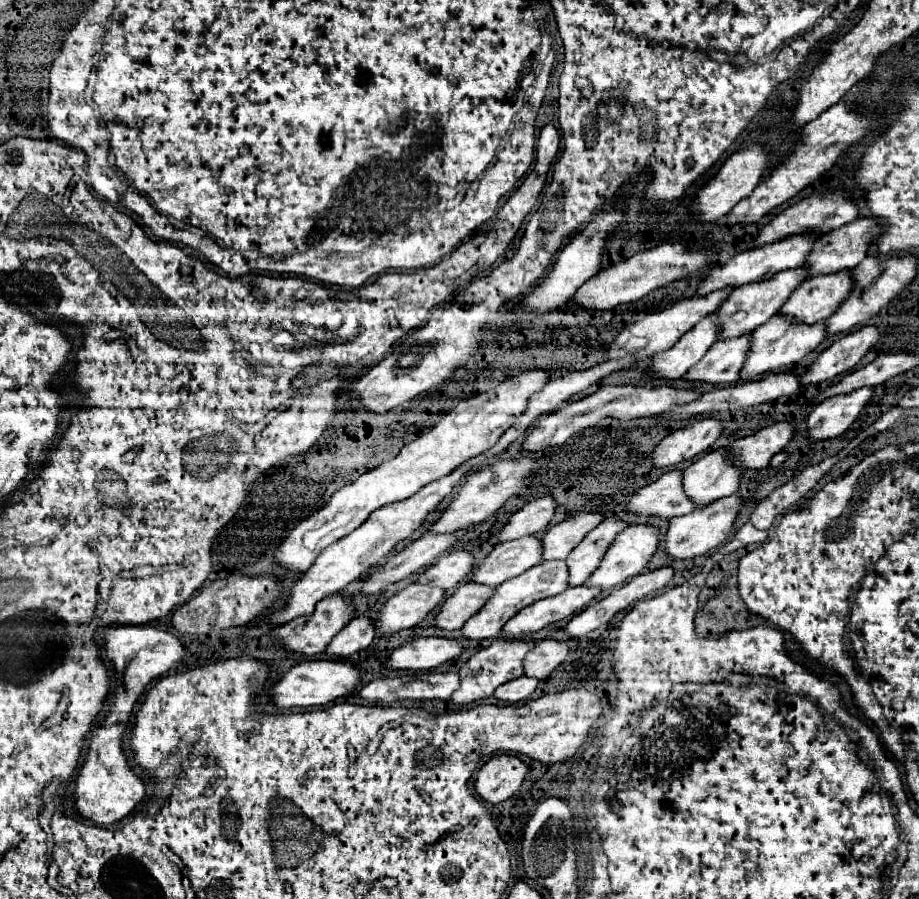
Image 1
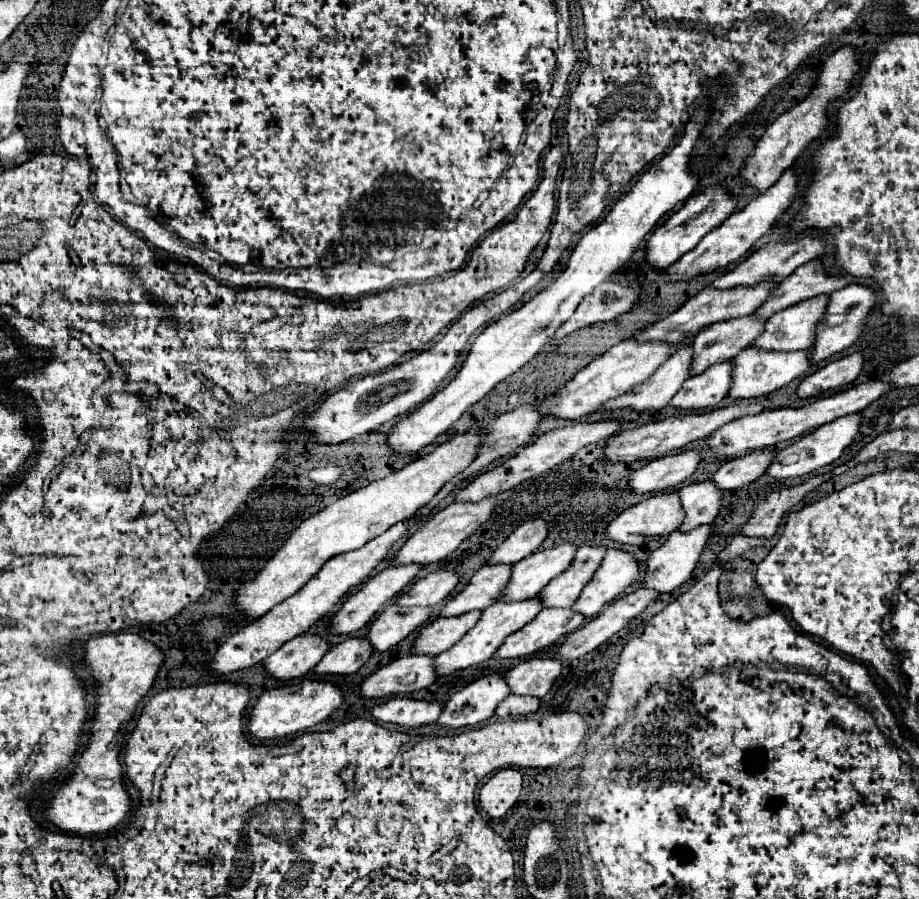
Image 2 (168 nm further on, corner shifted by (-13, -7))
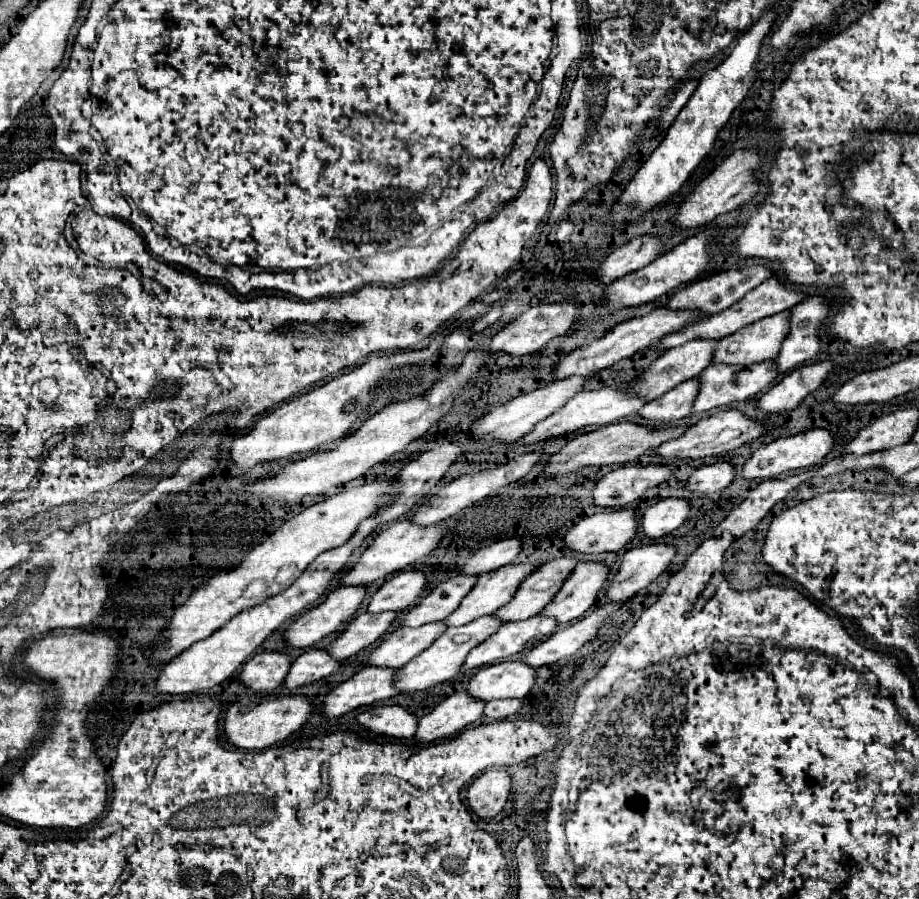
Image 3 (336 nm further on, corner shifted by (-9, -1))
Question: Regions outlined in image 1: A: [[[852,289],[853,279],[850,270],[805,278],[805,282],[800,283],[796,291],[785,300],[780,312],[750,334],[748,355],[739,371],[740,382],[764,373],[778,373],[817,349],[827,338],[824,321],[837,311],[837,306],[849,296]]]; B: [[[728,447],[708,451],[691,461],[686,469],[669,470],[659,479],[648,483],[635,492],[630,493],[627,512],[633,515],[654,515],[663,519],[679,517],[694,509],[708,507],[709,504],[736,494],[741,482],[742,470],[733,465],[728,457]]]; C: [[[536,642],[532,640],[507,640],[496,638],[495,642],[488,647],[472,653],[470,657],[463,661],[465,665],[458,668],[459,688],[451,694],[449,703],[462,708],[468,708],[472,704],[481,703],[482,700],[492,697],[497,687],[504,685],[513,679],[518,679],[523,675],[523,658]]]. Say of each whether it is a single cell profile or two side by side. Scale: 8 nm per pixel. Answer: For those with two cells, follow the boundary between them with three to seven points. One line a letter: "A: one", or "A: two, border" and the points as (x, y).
A: two, border (778, 314), (787, 317), (793, 322), (804, 324), (812, 324), (817, 321), (823, 322)
B: two, border (682, 470), (682, 490), (694, 508)
C: one

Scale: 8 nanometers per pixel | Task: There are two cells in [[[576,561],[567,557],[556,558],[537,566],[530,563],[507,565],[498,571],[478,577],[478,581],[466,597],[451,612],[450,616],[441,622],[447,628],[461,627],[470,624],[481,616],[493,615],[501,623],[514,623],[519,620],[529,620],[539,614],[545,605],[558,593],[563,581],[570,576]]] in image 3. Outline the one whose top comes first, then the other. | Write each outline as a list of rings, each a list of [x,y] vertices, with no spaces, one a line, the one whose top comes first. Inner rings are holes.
[[[560,557],[535,565],[534,570],[523,577],[510,601],[498,608],[493,616],[501,623],[532,619],[558,593],[575,564],[574,559]]]
[[[533,563],[507,565],[478,577],[478,581],[466,593],[458,608],[441,622],[447,628],[461,627],[481,616],[493,615],[498,608],[510,601],[523,577],[532,572],[534,567]]]

